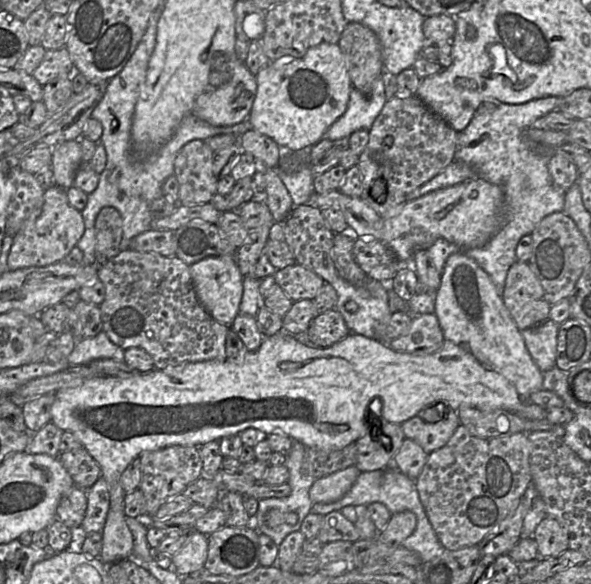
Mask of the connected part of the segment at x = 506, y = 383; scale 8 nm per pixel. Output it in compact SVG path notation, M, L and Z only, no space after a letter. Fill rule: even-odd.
M460 251L447 258L444 270L440 276L440 281L440 286L434 293L434 314L443 332L444 342L440 350L431 355L416 356L399 353L391 349L388 344L357 334L349 334L344 339L326 348L316 348L304 345L293 335L282 332L281 330L272 336L264 337L257 350L246 350L234 358L187 362L165 369L155 368L149 372L138 373L129 378L96 376L83 381L76 387L57 391L55 393L55 400L51 406L51 422L62 431L71 432L77 438L98 463L101 469L101 476L104 477L108 485L110 506L103 528L102 550L99 558L106 565L110 565L119 560L129 558L133 553L133 535L125 520L124 497L126 493L121 486L121 475L126 467L143 452L155 451L174 445L200 447L210 441L219 441L224 437L239 434L247 428L255 428L260 431L262 435L269 435L273 433L274 430L281 430L293 441L298 441L305 447L335 451L354 443L370 432L370 430L374 430L381 421L402 424L416 416L419 412L439 403L443 403L457 412L461 407L473 407L485 412L507 410L513 413L517 413L521 407L531 404L530 396L537 391L543 390L544 374L540 371L528 352L522 333L511 317L490 276L474 259L468 257L463 251Z

